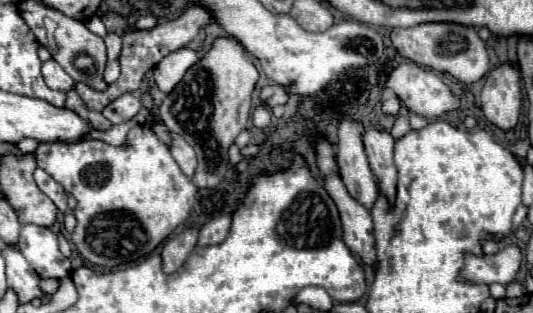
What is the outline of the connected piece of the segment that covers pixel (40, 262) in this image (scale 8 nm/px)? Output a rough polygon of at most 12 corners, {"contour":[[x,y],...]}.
{"contour":[[25,224],[17,246],[41,278],[71,274],[51,228]]}

